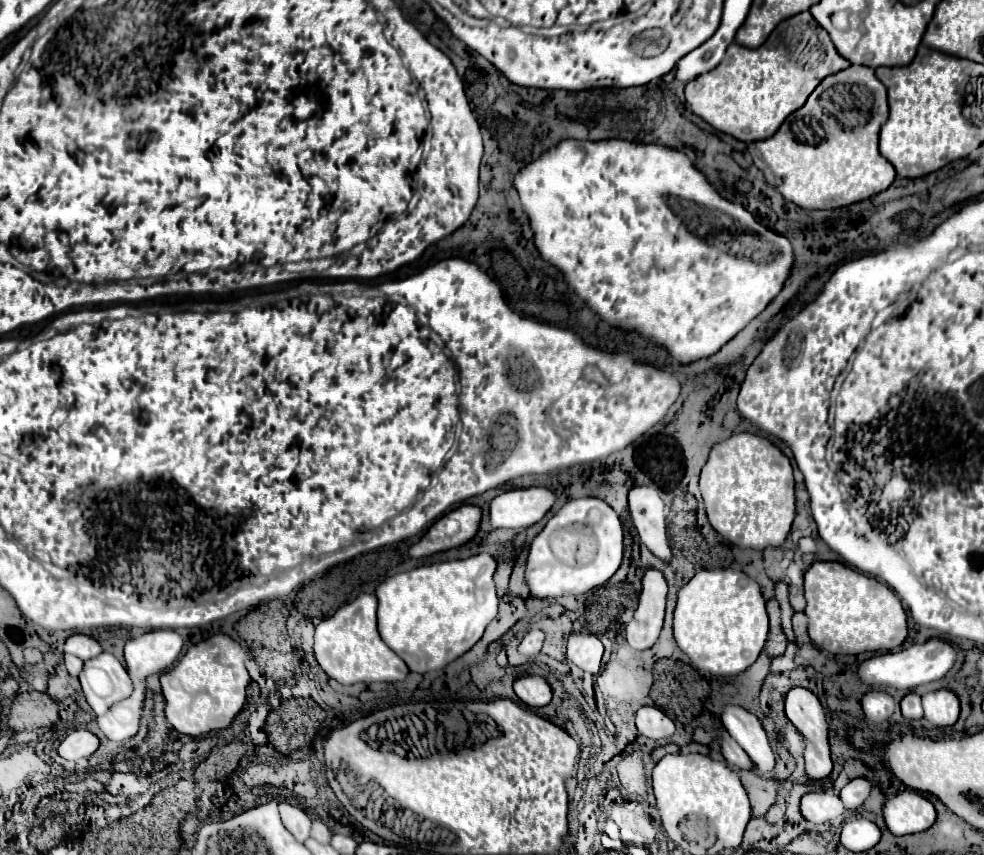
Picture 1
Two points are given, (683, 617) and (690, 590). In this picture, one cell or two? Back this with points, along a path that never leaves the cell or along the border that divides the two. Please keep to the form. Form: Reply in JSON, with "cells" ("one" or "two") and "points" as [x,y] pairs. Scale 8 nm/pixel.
{"cells":"one","points":[[684,603]]}

